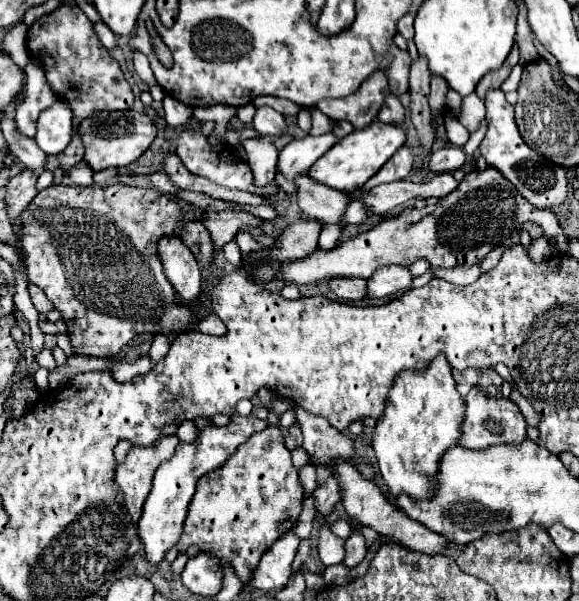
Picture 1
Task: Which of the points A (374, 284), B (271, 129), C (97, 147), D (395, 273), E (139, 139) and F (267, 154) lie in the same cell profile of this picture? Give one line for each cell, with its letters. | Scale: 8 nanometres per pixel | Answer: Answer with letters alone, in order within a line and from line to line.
A D
B
C E
F

